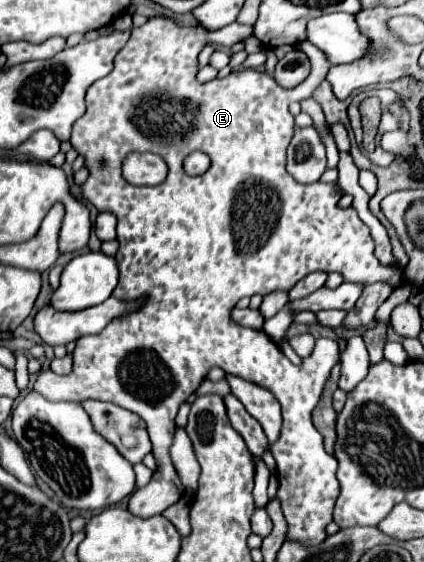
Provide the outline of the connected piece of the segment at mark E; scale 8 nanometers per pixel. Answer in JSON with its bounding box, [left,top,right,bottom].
[33,16,405,544]

